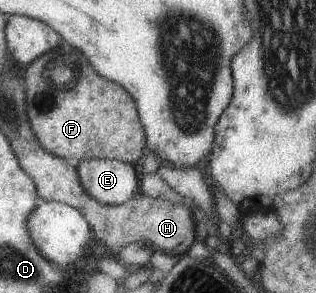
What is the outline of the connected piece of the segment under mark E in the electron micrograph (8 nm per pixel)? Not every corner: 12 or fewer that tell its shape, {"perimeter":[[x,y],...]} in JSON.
{"perimeter":[[84,159],[83,189],[116,206],[138,193],[127,162]]}

